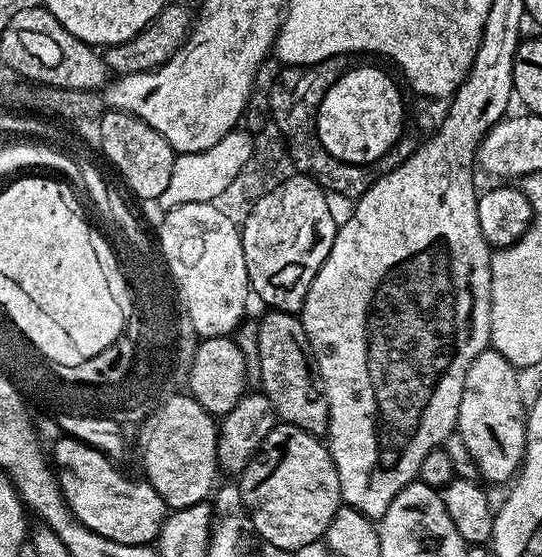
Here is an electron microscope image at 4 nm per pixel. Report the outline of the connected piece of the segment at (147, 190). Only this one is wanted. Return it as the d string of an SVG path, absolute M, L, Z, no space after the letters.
M107 109L99 120L99 134L96 142L102 145L102 154L118 169L126 186L138 198L158 200L172 178L175 157L174 149L144 120L123 110Z

